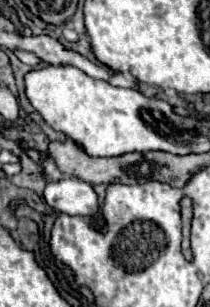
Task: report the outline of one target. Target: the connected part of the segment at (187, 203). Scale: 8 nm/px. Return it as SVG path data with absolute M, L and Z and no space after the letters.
M184 197L180 201L181 218L182 218L182 254L186 260L192 258L192 252L190 252L190 220L193 217L193 205L192 201L188 197Z

